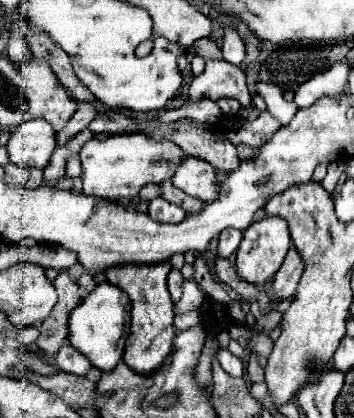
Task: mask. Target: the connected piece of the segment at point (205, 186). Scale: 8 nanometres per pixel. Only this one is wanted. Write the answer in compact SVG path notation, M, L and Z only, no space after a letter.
M186 156L186 162L182 162L178 174L174 174L172 184L194 198L200 198L206 204L214 202L220 192L216 170L208 162L202 162L194 156Z

